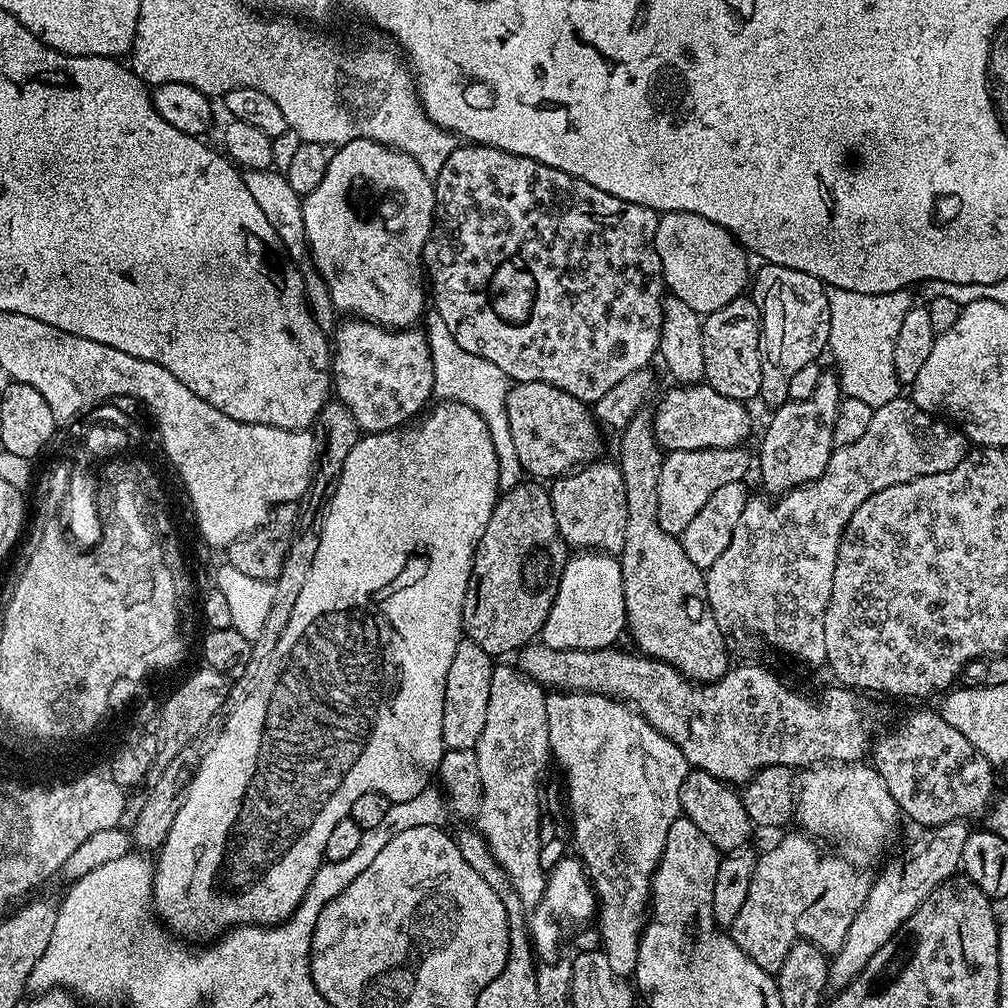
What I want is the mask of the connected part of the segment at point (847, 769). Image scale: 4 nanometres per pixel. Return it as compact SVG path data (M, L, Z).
M820 762L805 767L799 773L795 794L794 816L797 821L800 819L799 827L825 845L837 844L847 859L861 865L878 859L902 824L900 807L868 762Z

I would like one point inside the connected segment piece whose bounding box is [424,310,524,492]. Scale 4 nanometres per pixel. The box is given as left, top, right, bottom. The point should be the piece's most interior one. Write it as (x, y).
(458, 375)

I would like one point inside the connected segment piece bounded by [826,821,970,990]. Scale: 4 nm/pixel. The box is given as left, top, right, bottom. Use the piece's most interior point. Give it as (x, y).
(934, 854)

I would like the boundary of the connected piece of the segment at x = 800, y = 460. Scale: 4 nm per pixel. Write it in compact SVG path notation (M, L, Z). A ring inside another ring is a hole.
M821 371L818 387L805 400L789 400L771 413L772 421L760 444L760 480L768 494L783 494L816 480L824 473L834 451L834 418L842 399L835 371Z

